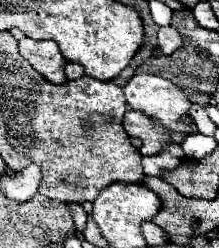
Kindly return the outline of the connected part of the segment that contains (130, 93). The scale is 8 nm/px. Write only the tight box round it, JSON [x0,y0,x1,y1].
[123,75,195,145]

